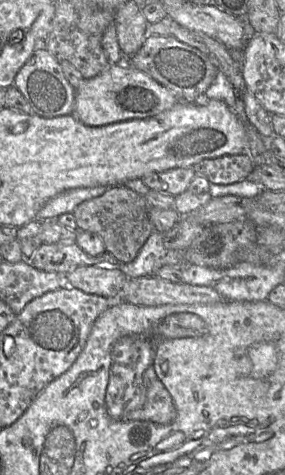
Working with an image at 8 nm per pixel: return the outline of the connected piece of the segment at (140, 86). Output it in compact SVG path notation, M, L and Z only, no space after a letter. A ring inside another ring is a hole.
M110 64L93 78L82 80L76 89L74 116L88 126L104 126L130 119L155 116L183 101L144 72L126 64Z

